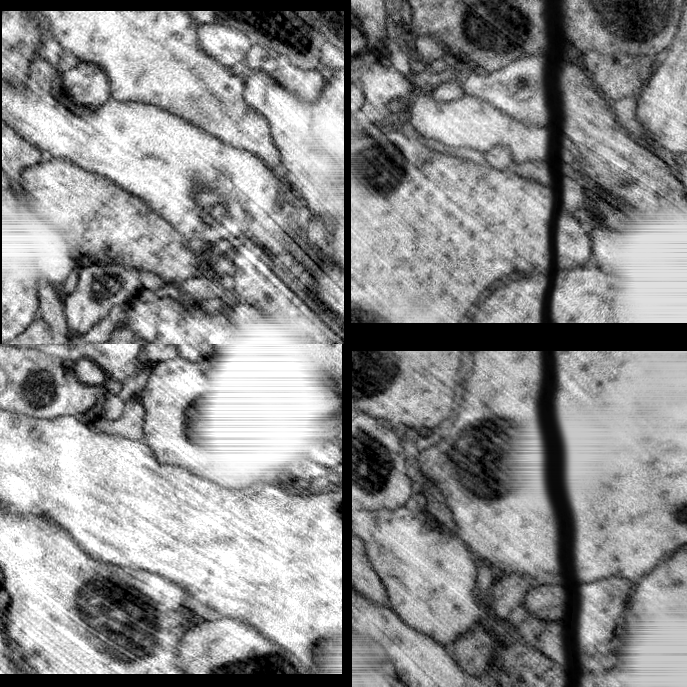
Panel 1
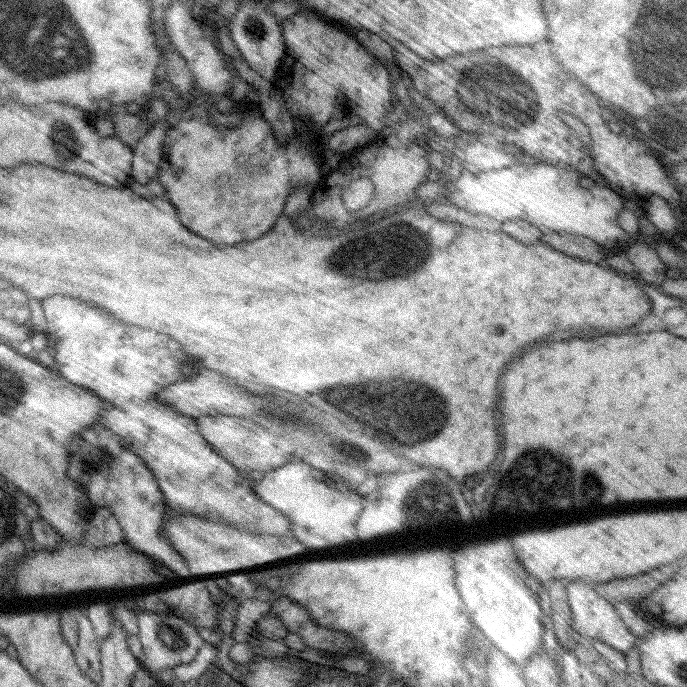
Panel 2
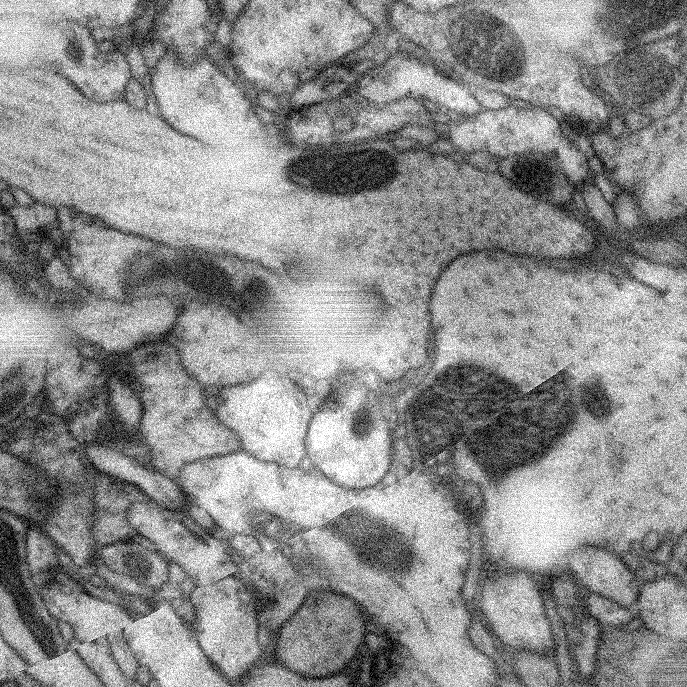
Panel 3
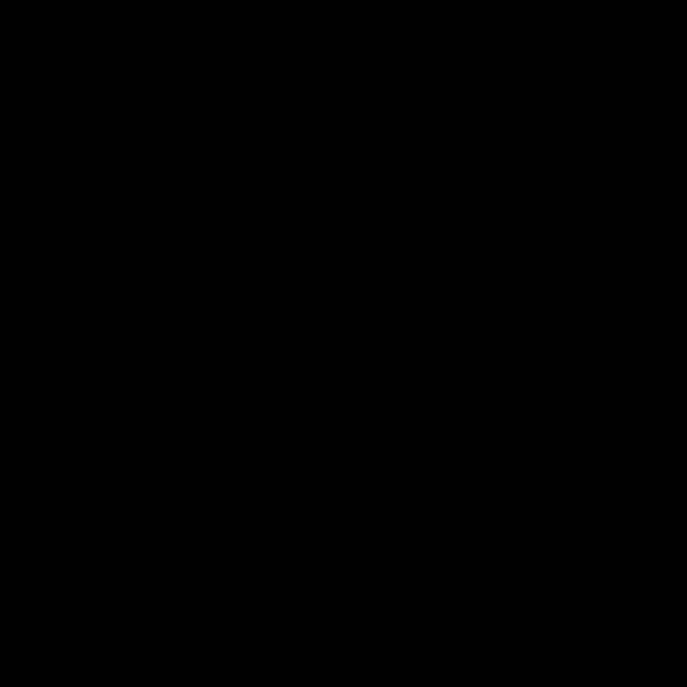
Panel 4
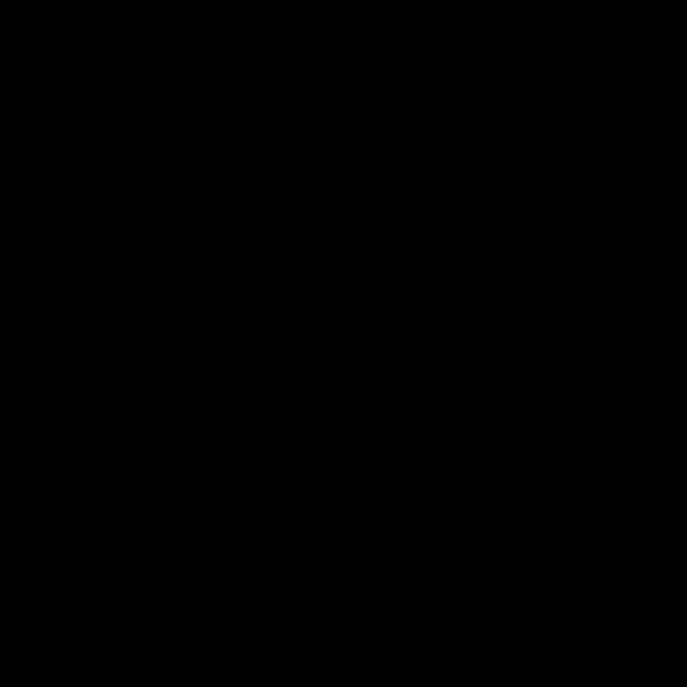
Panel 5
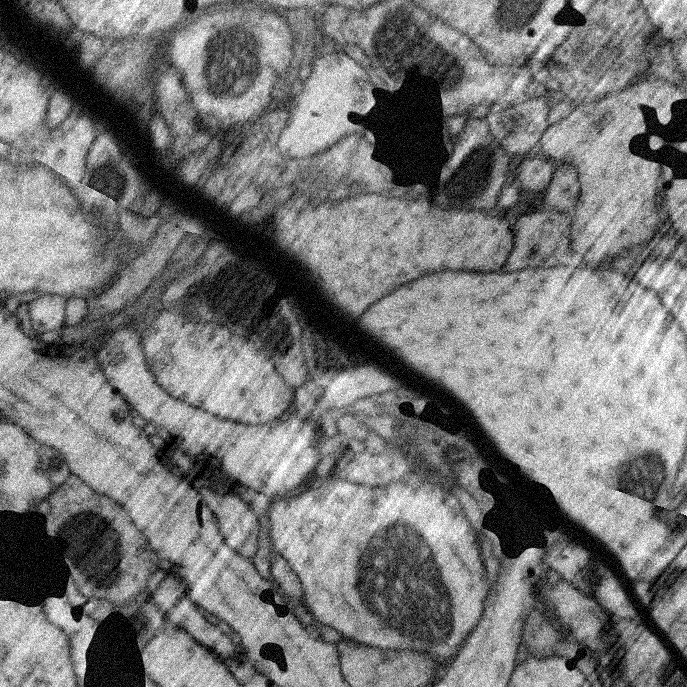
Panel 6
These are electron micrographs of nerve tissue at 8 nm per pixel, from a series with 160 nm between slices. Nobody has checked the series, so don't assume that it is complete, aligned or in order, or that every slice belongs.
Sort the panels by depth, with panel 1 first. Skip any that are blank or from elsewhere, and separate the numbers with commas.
1, 2, 3, 6

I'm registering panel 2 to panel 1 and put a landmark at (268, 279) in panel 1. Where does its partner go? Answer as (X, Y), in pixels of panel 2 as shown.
(327, 623)

